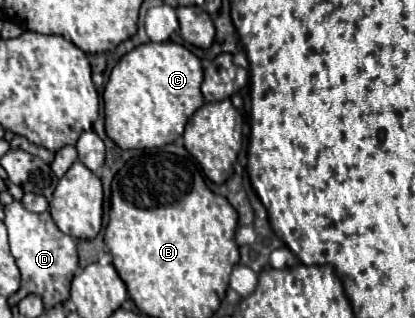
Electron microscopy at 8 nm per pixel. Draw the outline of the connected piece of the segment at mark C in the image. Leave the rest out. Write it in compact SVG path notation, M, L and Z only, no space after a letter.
M145 43L121 57L111 71L105 101L105 131L121 149L155 149L183 135L187 119L203 107L201 61L183 45Z

